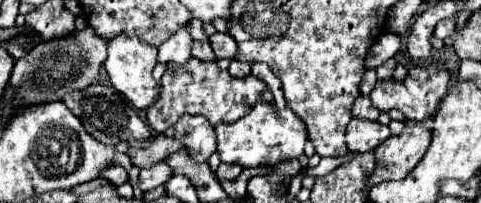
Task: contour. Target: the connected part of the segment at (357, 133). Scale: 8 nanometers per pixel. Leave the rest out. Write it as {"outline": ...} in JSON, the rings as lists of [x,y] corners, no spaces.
{"outline":[[[352,119],[346,129],[346,145],[352,153],[366,153],[374,151],[380,143],[390,137],[390,129],[376,121]]]}

